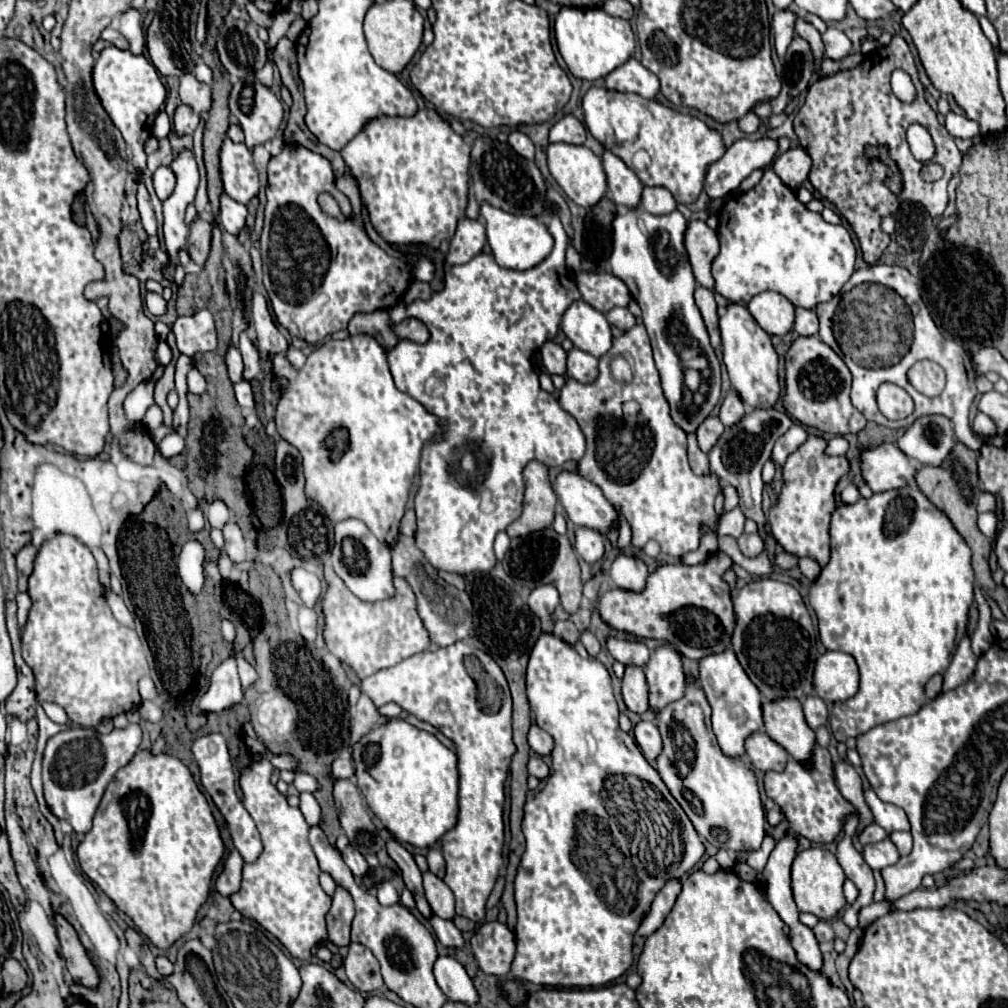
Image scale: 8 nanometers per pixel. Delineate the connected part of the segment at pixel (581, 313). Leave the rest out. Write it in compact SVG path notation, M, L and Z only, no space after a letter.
M575 301L563 315L563 333L573 341L575 347L601 357L611 349L611 325L605 315L585 301Z

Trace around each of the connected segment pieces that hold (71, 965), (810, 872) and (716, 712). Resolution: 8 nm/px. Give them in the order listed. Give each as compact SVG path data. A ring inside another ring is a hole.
M57 915L55 921L57 921L57 931L59 931L59 941L61 941L61 955L67 961L69 975L77 983L83 983L87 987L97 987L99 985L97 969L89 961L75 929L61 915Z
M811 847L811 849L799 851L795 861L793 861L793 867L791 867L791 879L793 879L793 883L791 883L793 899L795 899L797 909L801 913L813 913L819 919L831 919L847 903L843 897L845 873L829 849Z
M731 649L707 655L699 661L699 681L703 691L707 693L709 705L713 709L711 721L713 721L713 733L717 735L717 741L725 755L731 757L743 757L745 755L745 739L763 729L763 717L761 717L761 693L759 689L749 681L747 673L741 669L735 653Z

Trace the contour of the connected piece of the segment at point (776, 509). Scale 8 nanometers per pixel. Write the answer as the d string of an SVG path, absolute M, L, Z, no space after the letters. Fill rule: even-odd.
M811 435L795 453L789 455L783 465L783 489L777 503L769 509L769 531L785 553L795 557L809 557L821 567L829 563L829 521L837 507L835 487L839 479L849 471L849 459L845 455L833 457L825 453L827 439Z

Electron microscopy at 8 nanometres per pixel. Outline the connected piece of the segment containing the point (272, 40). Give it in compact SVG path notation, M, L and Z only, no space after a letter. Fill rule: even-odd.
M283 9L281 13L277 13L277 17L275 17L275 21L273 21L271 29L269 29L269 47L275 47L275 43L277 43L281 37L285 37L289 25L291 25L295 19L299 19L299 17L301 17L299 13L293 13L293 11L289 11L289 9Z

